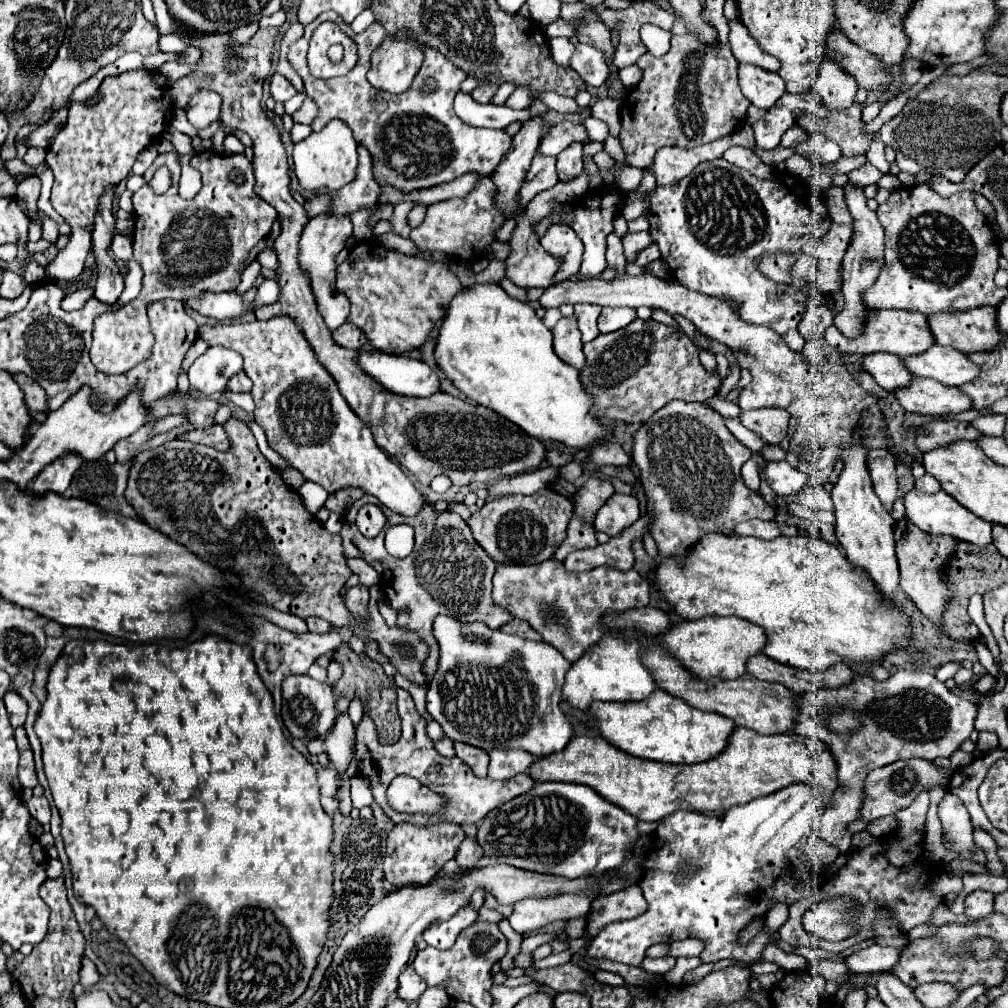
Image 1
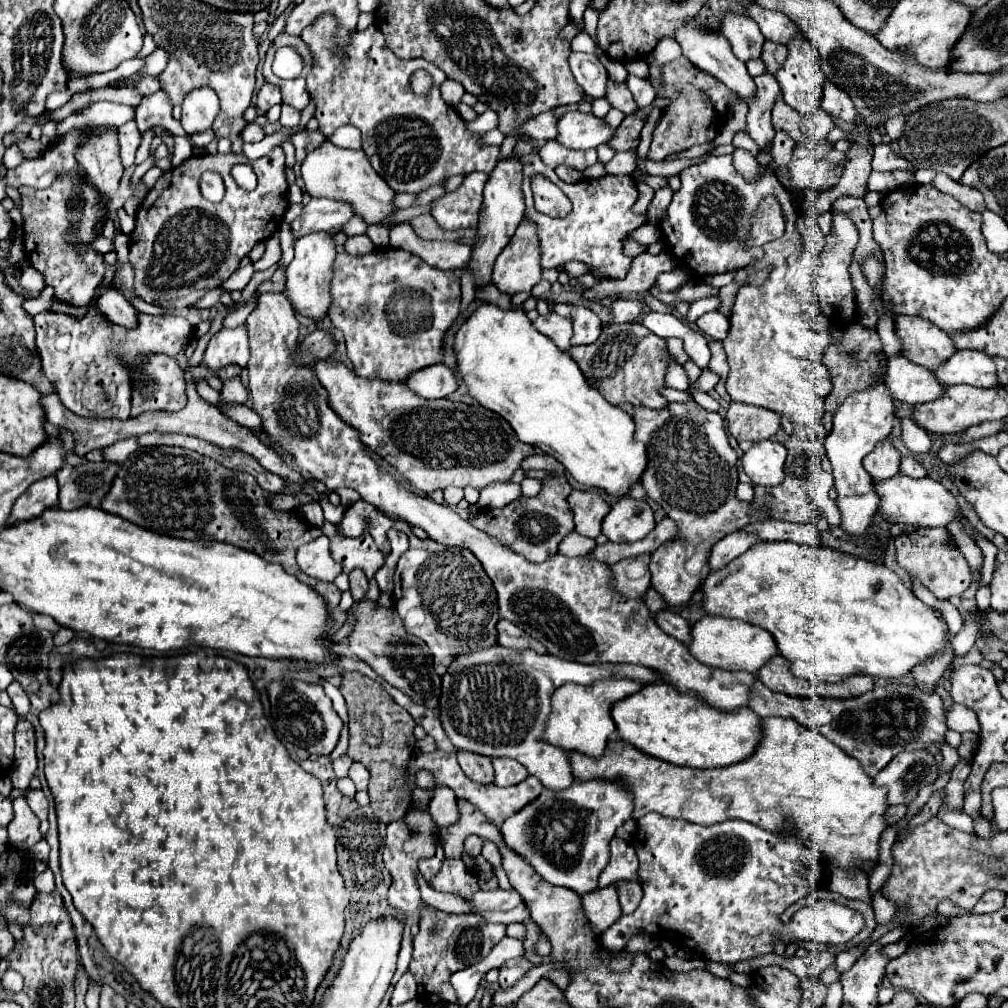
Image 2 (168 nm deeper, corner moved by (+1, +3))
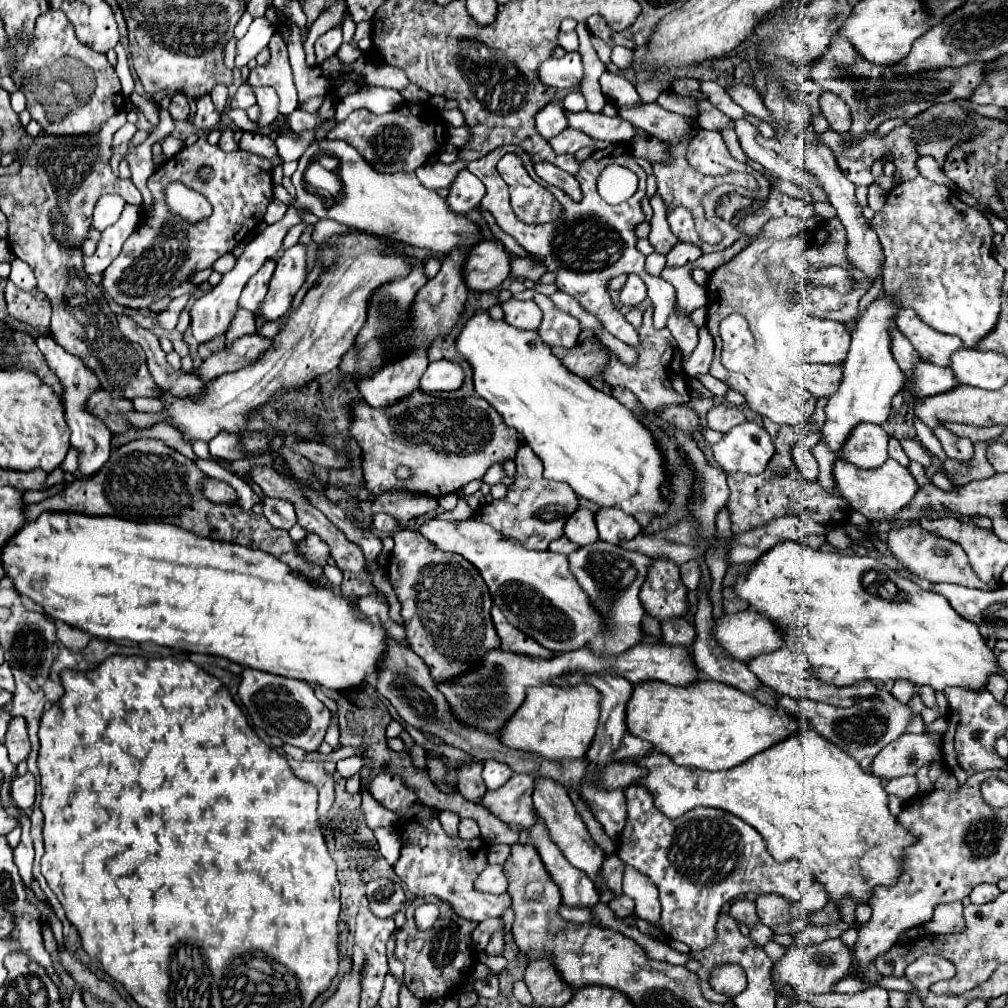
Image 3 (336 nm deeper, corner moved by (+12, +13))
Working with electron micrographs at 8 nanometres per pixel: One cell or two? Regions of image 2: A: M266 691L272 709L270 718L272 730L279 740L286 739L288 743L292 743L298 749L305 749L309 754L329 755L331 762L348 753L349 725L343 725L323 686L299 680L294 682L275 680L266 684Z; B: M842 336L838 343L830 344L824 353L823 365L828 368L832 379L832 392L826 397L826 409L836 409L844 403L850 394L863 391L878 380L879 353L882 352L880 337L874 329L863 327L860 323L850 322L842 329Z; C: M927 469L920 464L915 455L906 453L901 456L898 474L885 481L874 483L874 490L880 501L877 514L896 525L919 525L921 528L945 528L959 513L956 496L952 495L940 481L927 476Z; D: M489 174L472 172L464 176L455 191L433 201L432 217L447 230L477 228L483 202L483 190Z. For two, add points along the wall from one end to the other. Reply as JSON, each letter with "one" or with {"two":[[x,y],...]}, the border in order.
{"A":{"two":[[343,725],[338,740],[329,754]]},"B":"one","C":{"two":[[898,472],[915,477],[926,476]]},"D":"one"}

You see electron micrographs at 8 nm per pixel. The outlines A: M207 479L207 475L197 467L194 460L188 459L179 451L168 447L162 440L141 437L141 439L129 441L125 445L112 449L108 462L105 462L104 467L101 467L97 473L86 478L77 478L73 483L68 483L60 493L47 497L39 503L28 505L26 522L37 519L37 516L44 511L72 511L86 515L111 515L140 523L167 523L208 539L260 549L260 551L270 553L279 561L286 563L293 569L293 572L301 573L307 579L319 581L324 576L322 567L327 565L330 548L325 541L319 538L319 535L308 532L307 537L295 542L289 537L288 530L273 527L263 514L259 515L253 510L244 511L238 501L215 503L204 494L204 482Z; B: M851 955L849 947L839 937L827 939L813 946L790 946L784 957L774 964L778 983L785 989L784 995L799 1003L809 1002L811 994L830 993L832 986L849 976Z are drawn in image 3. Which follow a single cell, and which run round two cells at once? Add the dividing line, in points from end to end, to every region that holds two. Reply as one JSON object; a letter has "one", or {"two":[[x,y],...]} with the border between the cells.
{"A":{"two":[[296,542],[296,554],[309,562],[315,562],[321,568]]},"B":"one"}

